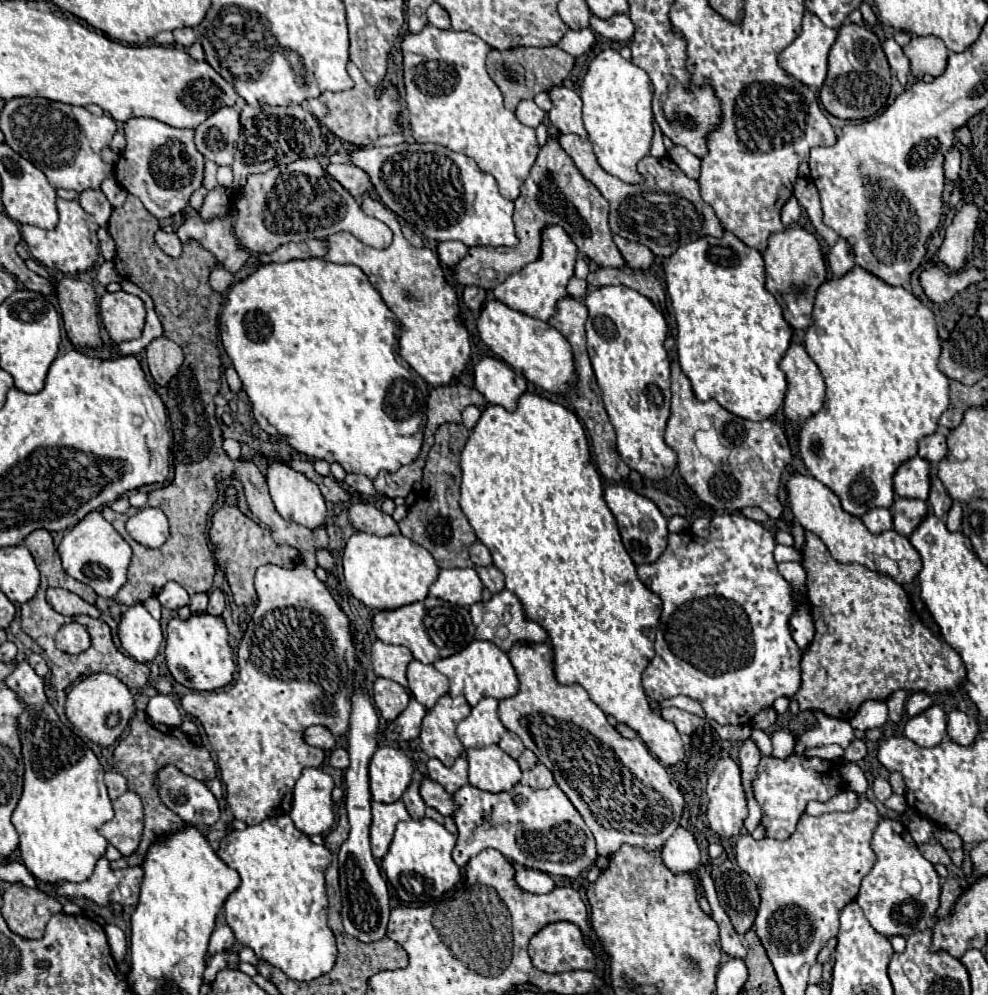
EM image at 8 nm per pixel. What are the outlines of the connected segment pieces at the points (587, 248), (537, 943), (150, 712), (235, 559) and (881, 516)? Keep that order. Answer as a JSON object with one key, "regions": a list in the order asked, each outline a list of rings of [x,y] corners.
{"regions":[[[[549,136],[531,168],[529,178],[521,186],[521,196],[515,200],[515,230],[519,244],[515,248],[469,248],[467,256],[451,270],[451,276],[461,286],[481,286],[485,290],[493,290],[509,274],[515,274],[541,256],[541,234],[545,226],[551,224],[561,226],[573,238],[581,256],[587,256],[599,266],[623,268],[625,262],[613,242],[607,216],[607,200],[589,180],[581,176],[567,152],[561,150],[557,136]]],[[[551,922],[529,942],[533,966],[547,974],[569,970],[595,970],[593,950],[583,942],[579,926],[571,922]]],[[[157,694],[149,700],[147,704],[147,716],[157,722],[157,724],[165,724],[165,726],[175,726],[179,728],[181,726],[181,712],[177,708],[177,704],[173,702],[173,698],[169,696],[163,696],[163,694]]],[[[225,488],[225,504],[221,510],[213,514],[211,520],[211,530],[209,530],[209,540],[213,544],[213,554],[223,566],[223,572],[229,580],[229,588],[233,592],[233,600],[237,606],[249,606],[257,602],[255,586],[253,586],[253,576],[257,566],[263,564],[279,564],[279,566],[291,566],[297,562],[297,550],[291,546],[281,546],[271,538],[271,530],[267,526],[261,526],[247,518],[239,506],[237,506],[237,490],[235,488]]],[[[873,508],[873,510],[869,510],[861,520],[863,520],[863,524],[867,526],[867,530],[869,530],[871,534],[881,534],[881,532],[893,528],[891,512],[889,512],[887,508]]]]}

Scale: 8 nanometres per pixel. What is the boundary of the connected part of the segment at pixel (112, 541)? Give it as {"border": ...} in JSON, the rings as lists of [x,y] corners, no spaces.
{"border":[[[97,510],[89,512],[81,522],[77,522],[77,526],[65,532],[57,552],[61,556],[65,572],[75,580],[89,584],[99,598],[111,600],[121,590],[121,586],[125,586],[127,568],[129,568],[133,550]]]}

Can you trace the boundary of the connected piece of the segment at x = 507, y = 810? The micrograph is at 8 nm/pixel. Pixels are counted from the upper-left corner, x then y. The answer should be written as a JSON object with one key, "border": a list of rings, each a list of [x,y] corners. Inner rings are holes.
{"border":[[[517,784],[513,790],[499,794],[483,792],[475,786],[463,786],[453,794],[453,802],[457,804],[453,820],[459,828],[453,860],[461,868],[469,858],[487,848],[499,850],[513,864],[541,870],[551,876],[577,878],[597,862],[591,830],[557,786],[551,786],[549,790],[533,790]]]}

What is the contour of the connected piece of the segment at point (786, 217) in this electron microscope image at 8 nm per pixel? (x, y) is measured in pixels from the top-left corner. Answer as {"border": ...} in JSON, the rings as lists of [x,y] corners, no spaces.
{"border":[[[791,196],[791,198],[787,200],[787,204],[783,206],[781,222],[783,222],[785,226],[791,226],[791,224],[795,224],[795,222],[799,220],[799,214],[801,214],[801,206],[799,206],[797,198],[795,198],[795,196]]]}

